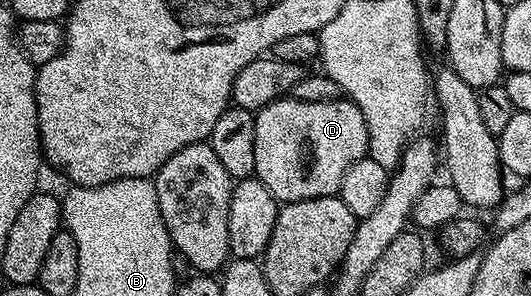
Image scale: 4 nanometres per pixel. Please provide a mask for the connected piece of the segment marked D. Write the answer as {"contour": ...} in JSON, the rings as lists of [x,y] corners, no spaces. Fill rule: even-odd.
{"contour":[[[283,96],[257,111],[254,123],[254,174],[282,204],[335,197],[344,180],[344,172],[368,154],[364,112],[345,97],[327,102],[305,102]]]}

